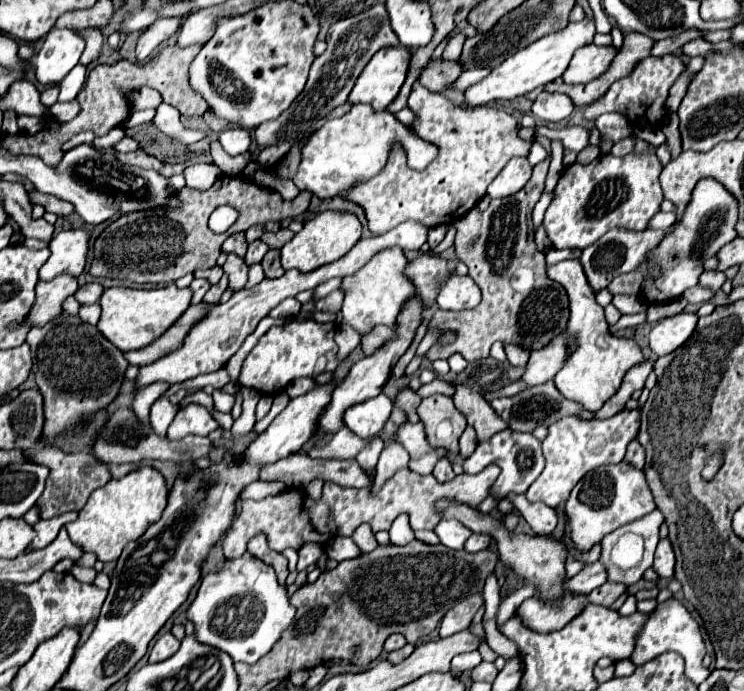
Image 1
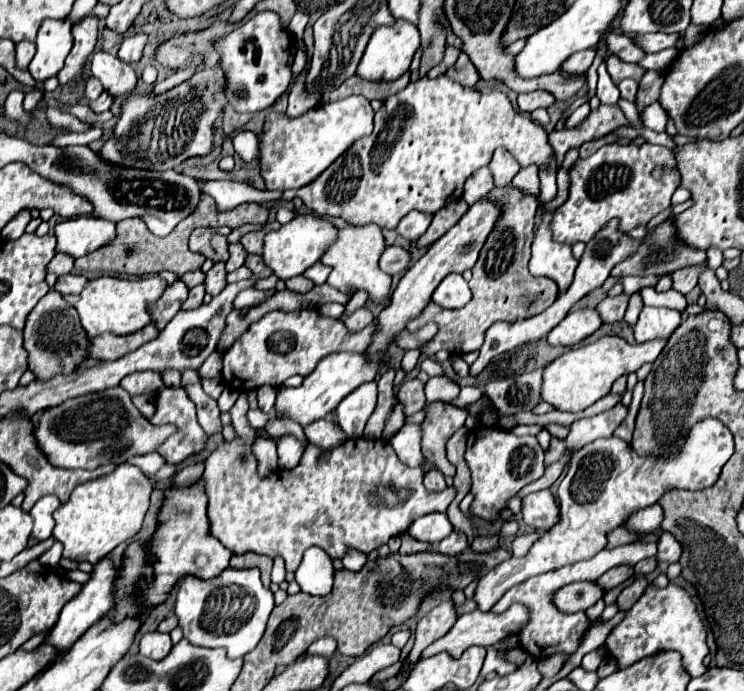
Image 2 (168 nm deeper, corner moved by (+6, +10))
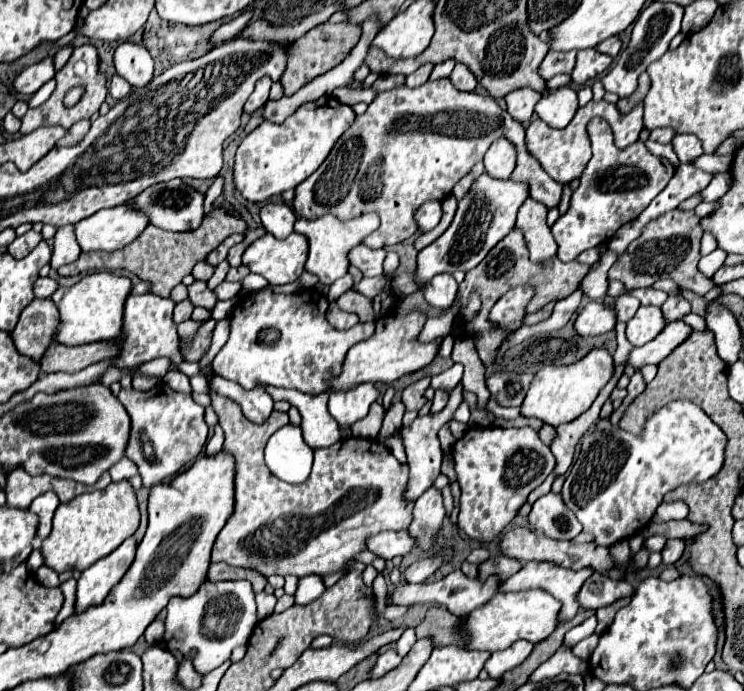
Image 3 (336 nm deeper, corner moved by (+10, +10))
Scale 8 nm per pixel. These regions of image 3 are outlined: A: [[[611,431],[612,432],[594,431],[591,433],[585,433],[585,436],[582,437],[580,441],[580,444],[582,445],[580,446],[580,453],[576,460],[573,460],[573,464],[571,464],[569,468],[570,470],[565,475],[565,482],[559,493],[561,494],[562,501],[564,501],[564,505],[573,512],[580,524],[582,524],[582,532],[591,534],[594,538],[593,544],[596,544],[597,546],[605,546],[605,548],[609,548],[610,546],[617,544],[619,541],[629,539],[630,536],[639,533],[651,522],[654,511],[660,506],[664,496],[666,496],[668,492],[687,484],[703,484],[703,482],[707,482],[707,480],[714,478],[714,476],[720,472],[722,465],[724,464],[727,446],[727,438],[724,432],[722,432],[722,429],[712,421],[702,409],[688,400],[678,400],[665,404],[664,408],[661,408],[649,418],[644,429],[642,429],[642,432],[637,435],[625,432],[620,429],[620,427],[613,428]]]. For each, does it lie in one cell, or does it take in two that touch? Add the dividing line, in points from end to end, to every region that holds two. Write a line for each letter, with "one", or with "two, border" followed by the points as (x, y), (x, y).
A: one

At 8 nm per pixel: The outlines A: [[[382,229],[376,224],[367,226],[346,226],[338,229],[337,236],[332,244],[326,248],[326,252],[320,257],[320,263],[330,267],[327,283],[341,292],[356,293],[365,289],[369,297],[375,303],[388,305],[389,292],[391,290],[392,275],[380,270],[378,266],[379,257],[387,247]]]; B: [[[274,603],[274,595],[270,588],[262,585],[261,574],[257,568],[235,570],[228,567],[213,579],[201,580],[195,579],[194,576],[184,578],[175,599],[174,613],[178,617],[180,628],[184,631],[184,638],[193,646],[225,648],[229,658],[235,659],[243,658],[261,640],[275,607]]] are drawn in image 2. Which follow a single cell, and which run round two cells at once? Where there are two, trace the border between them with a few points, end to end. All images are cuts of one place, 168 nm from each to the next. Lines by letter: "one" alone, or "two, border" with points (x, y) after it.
A: one
B: one

